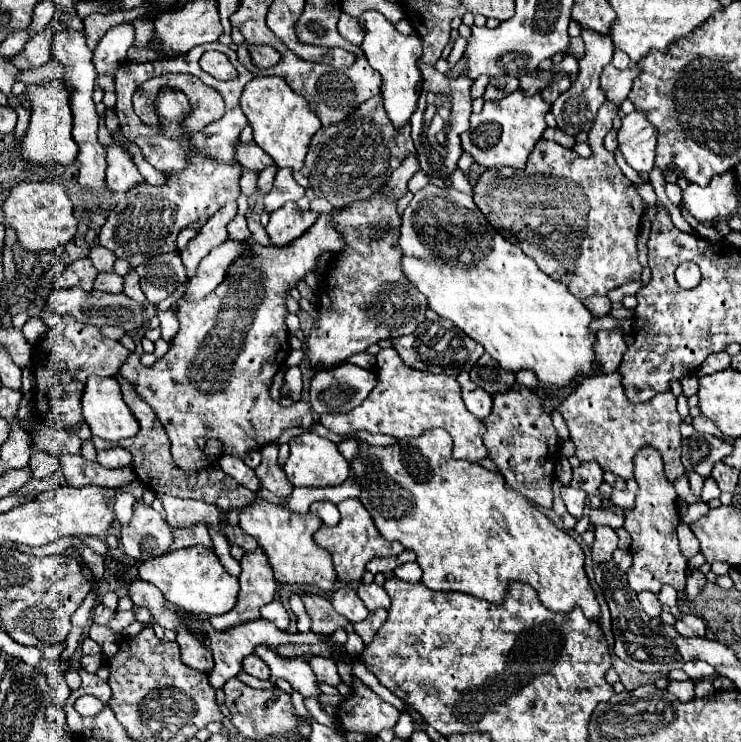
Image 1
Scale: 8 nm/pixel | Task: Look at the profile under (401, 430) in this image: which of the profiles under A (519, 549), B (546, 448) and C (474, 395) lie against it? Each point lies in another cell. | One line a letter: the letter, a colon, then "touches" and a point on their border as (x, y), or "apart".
A: touches (451, 439)
B: touches (482, 439)
C: touches (463, 400)

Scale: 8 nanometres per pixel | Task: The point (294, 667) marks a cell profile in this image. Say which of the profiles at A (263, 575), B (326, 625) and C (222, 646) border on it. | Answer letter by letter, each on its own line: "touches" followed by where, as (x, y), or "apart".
A: apart
B: apart
C: touches (261, 644)

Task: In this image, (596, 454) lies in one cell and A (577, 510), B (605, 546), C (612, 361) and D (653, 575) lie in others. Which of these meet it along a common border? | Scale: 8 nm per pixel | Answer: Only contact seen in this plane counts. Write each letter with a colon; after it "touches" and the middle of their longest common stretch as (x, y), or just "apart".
A: apart
B: apart
C: touches (608, 373)
D: touches (661, 461)

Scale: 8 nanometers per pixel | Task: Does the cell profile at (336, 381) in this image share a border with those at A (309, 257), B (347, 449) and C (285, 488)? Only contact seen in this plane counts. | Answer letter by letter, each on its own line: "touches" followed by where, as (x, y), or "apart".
A: touches (312, 410)
B: apart
C: apart

